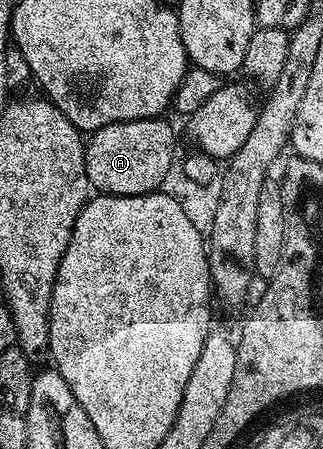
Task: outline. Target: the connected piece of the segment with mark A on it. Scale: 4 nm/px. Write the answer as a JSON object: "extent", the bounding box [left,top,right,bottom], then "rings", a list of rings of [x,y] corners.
{"extent":[85,116,177,196],"rings":[[[158,116],[130,122],[116,122],[92,131],[85,142],[85,171],[89,177],[90,187],[101,194],[115,196],[139,196],[160,191],[163,176],[175,161],[173,153],[177,150],[173,130],[164,122],[165,120],[164,117]]]}

